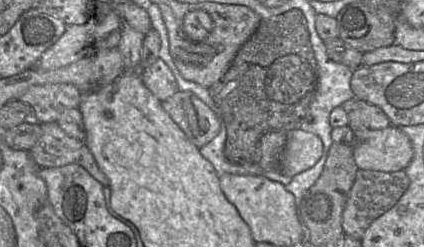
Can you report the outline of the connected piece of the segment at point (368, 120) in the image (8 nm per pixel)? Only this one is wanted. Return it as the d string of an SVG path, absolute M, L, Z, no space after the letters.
M352 98L342 105L349 118L349 127L356 141L369 139L375 131L391 125L388 116L377 106L358 98Z

